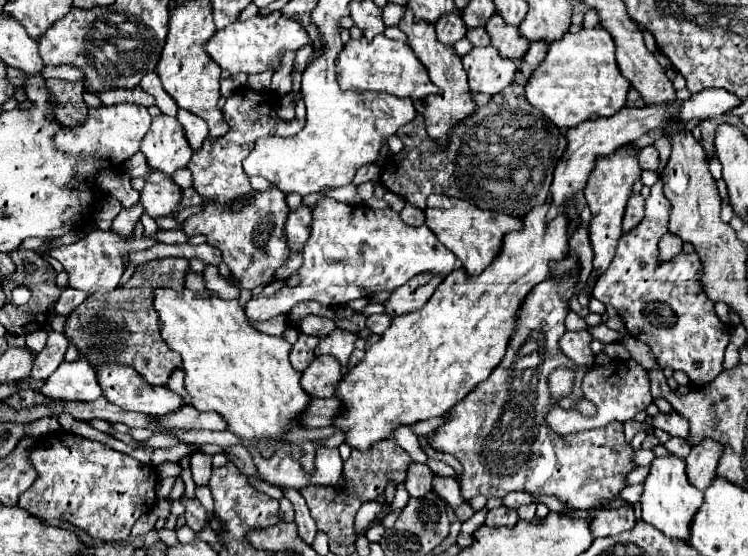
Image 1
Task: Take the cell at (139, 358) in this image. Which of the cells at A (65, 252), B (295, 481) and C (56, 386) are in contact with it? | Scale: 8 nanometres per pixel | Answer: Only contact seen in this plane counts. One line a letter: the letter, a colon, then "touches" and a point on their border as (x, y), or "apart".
A: touches (102, 292)
B: touches (158, 320)
C: touches (87, 361)

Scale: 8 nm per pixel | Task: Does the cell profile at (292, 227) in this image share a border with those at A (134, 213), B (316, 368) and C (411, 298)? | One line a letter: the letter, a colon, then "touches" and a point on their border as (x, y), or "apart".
A: apart
B: apart
C: apart

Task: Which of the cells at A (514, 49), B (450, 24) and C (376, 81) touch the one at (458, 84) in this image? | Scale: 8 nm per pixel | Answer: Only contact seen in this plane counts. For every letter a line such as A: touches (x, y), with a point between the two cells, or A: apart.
A: apart
B: touches (437, 38)
C: touches (421, 62)

